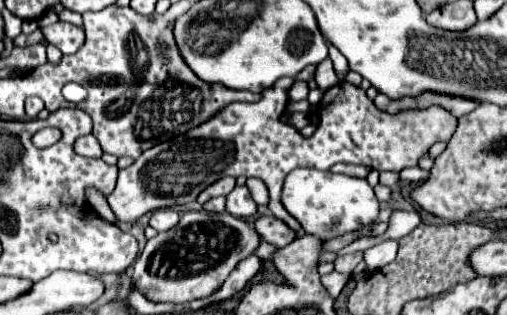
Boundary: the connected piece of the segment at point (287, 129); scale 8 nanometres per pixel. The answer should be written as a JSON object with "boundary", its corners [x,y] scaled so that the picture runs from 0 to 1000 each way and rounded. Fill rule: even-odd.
{"boundary":[[[556,244],[517,295],[509,327],[454,327],[402,397],[288,473],[256,530],[237,543],[229,600],[213,619],[213,651],[233,702],[260,708],[292,670],[383,638],[394,606],[434,562],[509,562],[533,606],[533,670],[592,740],[592,708],[564,676],[552,638],[560,568],[576,537],[651,537],[663,517],[698,517],[789,549],[801,530],[821,530],[860,448],[888,448],[903,384],[864,333],[781,365],[757,359],[726,314],[718,283],[682,257],[651,276],[631,333],[631,397],[607,441],[576,397],[556,390],[548,378],[548,340],[564,340],[564,244]]]}

